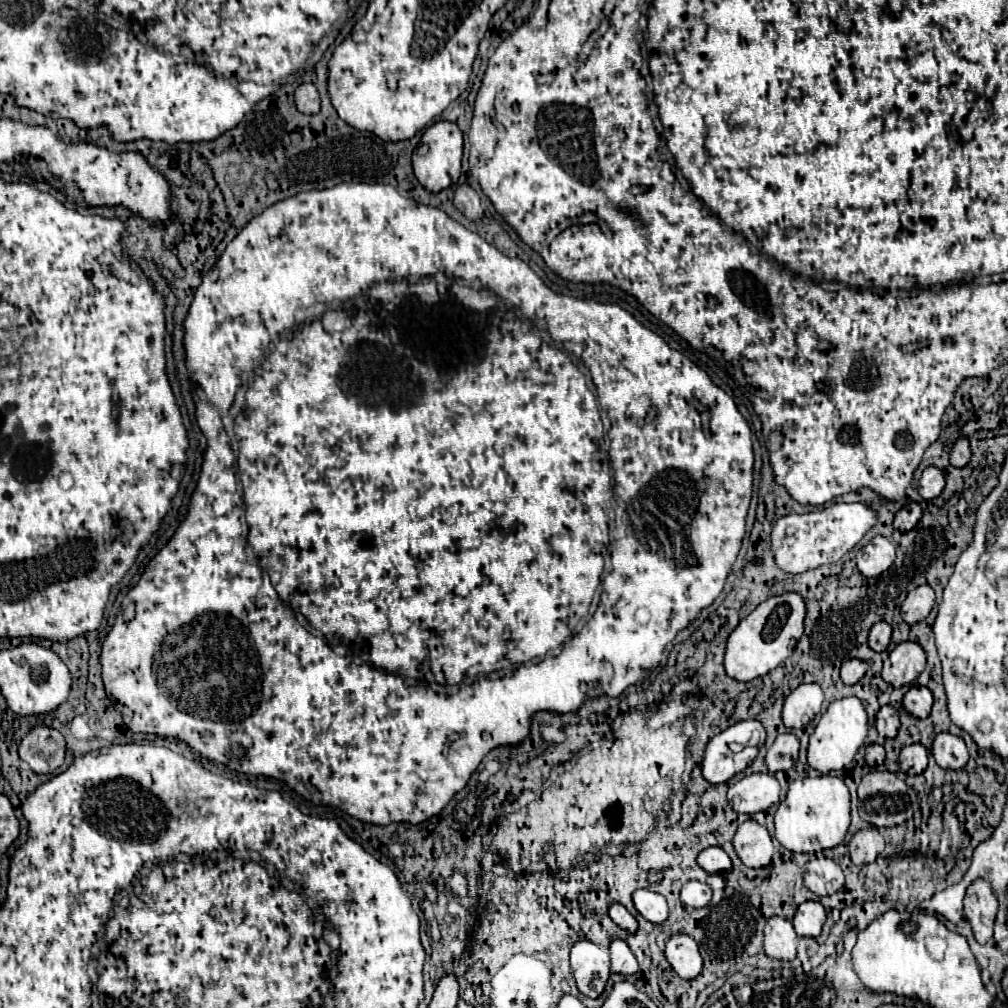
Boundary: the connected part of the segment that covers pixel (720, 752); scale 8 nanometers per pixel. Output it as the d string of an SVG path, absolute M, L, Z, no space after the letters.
M744 720L744 722L730 726L728 730L720 732L718 736L714 736L708 742L704 762L702 762L702 774L708 782L712 782L712 784L728 782L734 774L742 772L744 768L748 768L752 764L752 760L758 754L758 746L744 746L740 752L732 752L728 742L748 740L746 732L752 732L756 726L758 726L758 722Z

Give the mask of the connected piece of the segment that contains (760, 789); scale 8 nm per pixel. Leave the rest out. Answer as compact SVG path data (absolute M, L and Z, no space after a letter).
M750 774L730 788L730 804L740 814L768 810L780 800L780 784L772 774Z

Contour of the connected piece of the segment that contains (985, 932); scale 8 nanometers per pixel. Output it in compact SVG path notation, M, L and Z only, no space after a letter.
M974 880L964 896L964 916L980 944L992 940L992 926L998 912L998 900L986 880Z

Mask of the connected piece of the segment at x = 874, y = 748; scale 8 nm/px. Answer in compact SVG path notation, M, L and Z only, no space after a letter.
M870 744L866 746L865 763L872 768L882 766L885 760L885 749L880 744Z

